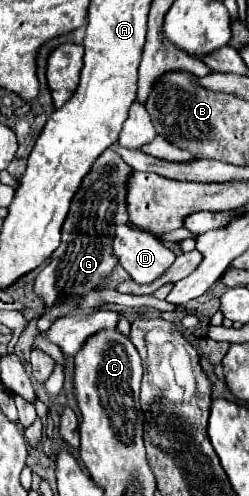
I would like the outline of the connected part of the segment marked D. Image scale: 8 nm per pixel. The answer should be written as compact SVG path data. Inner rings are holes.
M130 225L116 227L114 255L120 259L120 265L128 271L128 275L140 285L160 279L176 261L176 255L166 249L160 239L132 229Z

